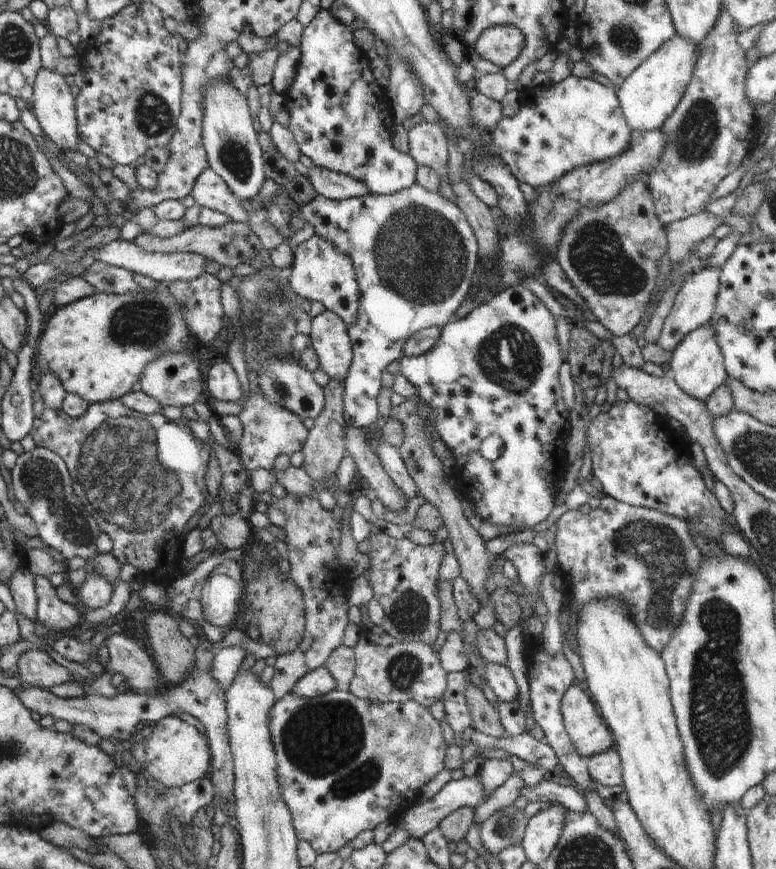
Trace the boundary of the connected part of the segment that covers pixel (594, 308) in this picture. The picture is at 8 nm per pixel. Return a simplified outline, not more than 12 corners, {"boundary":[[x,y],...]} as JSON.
{"boundary":[[645,182],[585,207],[555,259],[630,334],[667,252]]}

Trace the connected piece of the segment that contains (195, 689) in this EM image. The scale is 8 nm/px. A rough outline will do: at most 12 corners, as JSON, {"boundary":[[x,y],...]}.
{"boundary":[[202,628],[184,682],[157,692],[63,699],[20,686],[31,711],[123,742],[188,712],[205,726],[209,779],[235,816],[225,690]]}

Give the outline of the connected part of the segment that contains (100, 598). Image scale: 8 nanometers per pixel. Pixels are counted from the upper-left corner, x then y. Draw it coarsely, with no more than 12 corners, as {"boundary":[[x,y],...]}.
{"boundary":[[94,572],[73,594],[86,610],[110,602],[114,586]]}

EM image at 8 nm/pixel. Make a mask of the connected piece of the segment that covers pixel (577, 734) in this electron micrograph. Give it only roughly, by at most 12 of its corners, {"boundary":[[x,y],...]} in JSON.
{"boundary":[[577,682],[561,700],[582,758],[607,751],[612,731]]}

